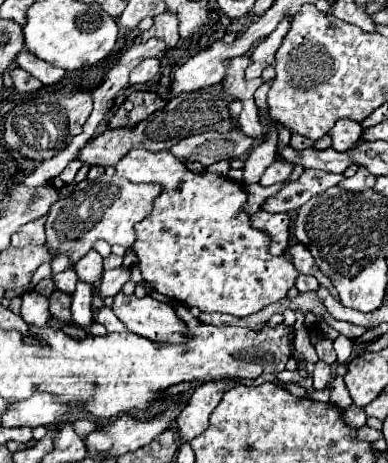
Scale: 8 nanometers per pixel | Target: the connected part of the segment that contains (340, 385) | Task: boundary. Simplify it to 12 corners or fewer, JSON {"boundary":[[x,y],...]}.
{"boundary":[[337,375],[331,385],[331,403],[339,409],[351,405],[343,377]]}

